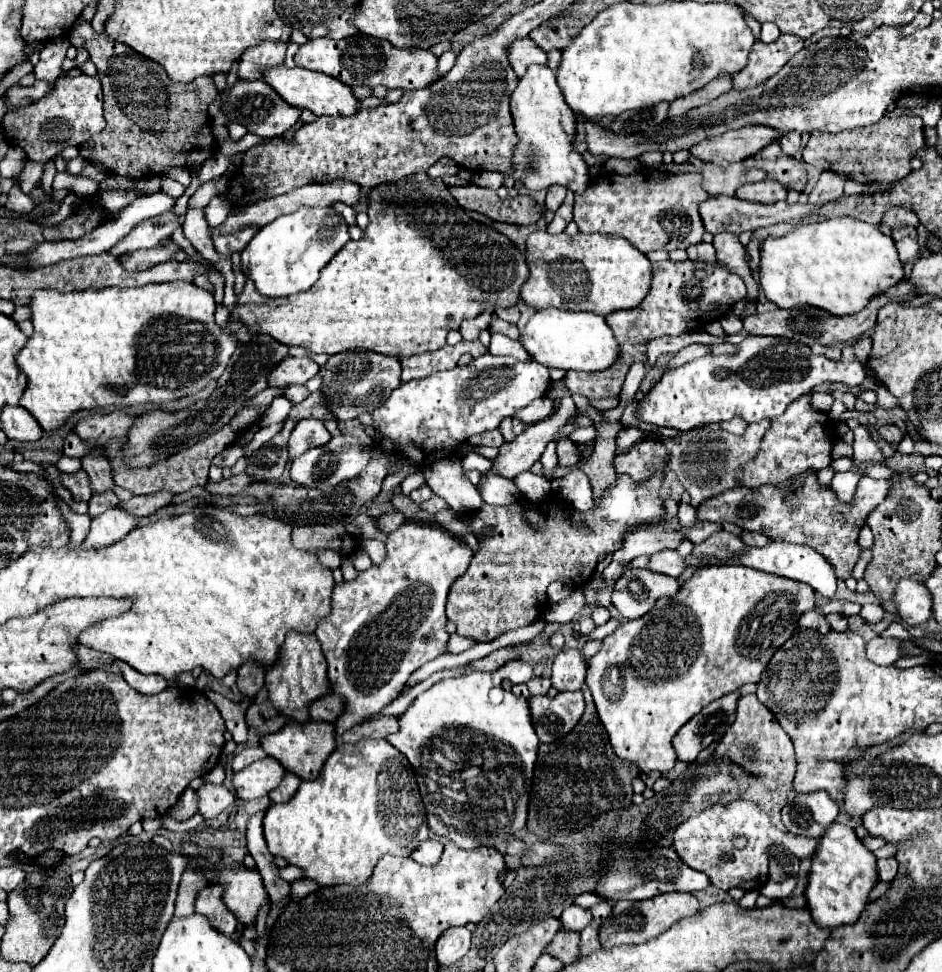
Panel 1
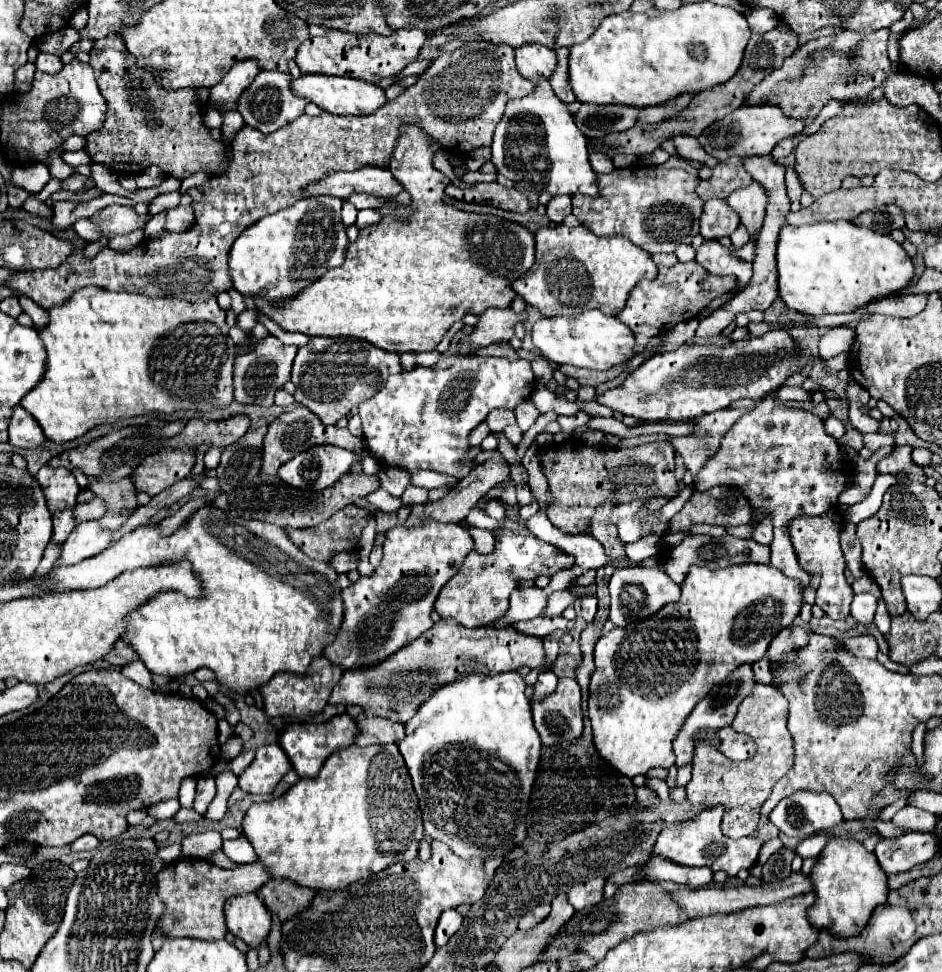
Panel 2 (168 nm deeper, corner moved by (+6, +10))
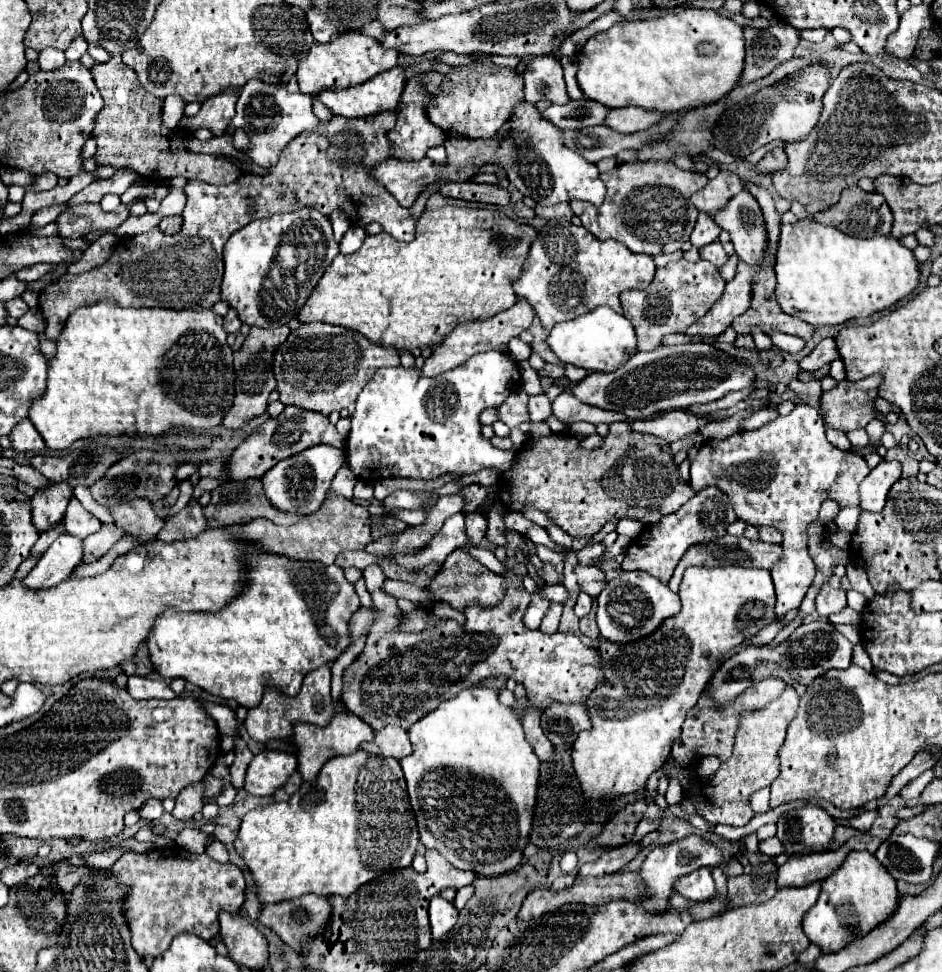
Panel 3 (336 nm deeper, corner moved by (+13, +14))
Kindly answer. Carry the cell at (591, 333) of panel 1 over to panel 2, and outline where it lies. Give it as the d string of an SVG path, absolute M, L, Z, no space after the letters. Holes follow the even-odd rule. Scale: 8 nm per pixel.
M586 310L576 316L540 318L532 330L534 346L544 358L590 370L610 370L612 366L624 364L634 354L634 332L620 322L616 316L606 316L600 310Z

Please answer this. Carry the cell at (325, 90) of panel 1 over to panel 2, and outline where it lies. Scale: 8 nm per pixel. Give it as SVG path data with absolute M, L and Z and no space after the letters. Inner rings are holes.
M302 74L302 78L292 80L292 90L304 98L308 98L310 102L314 102L316 106L320 106L324 112L330 114L338 114L338 116L364 116L364 114L372 114L374 110L378 110L380 106L384 106L388 102L384 88L380 88L378 84L368 84L362 80L348 80L348 78L340 78L340 76L316 76L316 74Z

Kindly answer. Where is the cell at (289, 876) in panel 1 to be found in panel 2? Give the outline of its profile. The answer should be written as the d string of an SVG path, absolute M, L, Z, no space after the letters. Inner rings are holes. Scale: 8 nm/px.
M178 858L170 862L156 874L158 896L164 904L164 912L158 918L158 928L168 938L200 938L200 940L220 940L226 936L224 904L228 898L254 892L270 878L268 870L260 862L238 866L234 870L218 868L216 864L200 858Z

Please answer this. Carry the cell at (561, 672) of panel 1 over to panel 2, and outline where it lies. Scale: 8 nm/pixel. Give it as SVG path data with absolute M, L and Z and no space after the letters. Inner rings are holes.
M542 672L534 684L534 696L530 702L538 702L544 700L544 696L550 696L556 690L558 684L558 676L554 672Z

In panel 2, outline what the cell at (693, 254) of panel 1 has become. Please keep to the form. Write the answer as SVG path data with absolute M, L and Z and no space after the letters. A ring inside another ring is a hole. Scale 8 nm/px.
M716 240L704 242L696 250L696 262L712 274L730 274L740 278L740 288L746 286L752 276L752 264L740 260L736 254L732 254L726 246L722 246Z

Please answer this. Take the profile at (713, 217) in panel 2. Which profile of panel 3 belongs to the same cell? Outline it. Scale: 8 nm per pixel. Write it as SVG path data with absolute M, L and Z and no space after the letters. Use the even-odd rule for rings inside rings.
M699 212L699 218L697 218L697 224L693 228L693 234L691 234L691 244L697 246L697 248L703 248L705 244L709 242L715 242L721 234L721 226L715 224L715 220L705 214L705 212Z

